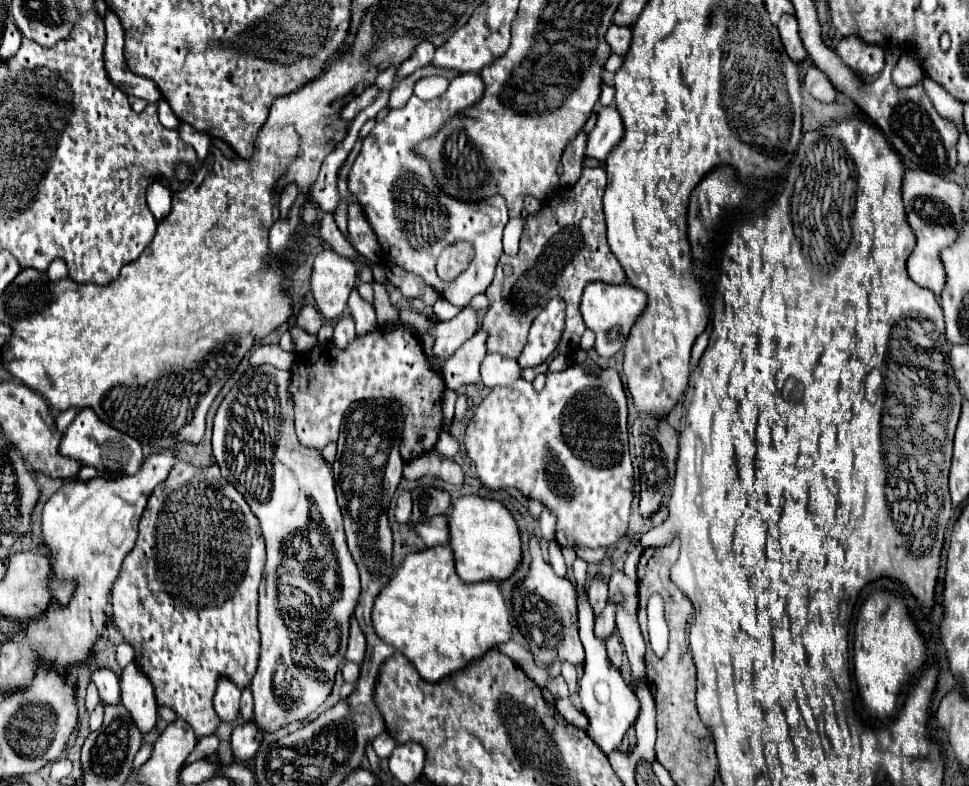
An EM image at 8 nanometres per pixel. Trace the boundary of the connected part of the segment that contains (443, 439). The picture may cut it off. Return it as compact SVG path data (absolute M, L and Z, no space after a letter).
M441 431L435 449L441 451L445 457L455 457L455 455L459 455L459 443L455 441L455 437L453 437L451 433L445 433L445 431Z

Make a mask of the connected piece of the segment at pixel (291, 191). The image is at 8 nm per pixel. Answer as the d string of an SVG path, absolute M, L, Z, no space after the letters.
M295 183L289 184L279 193L278 197L280 212L288 213L291 205L295 201Z

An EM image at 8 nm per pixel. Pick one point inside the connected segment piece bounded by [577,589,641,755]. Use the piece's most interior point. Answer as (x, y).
(611, 706)

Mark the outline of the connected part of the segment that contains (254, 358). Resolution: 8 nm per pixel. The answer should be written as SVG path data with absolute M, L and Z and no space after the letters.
M269 343L269 345L257 347L257 349L251 353L249 363L251 363L251 367L271 365L271 367L289 371L289 369L295 365L295 359L297 359L297 355L283 351L283 349L279 347L279 343Z

